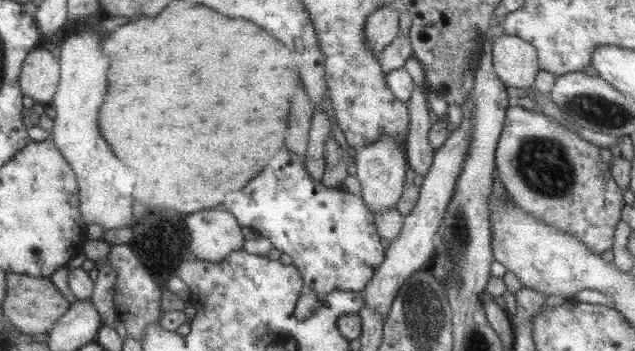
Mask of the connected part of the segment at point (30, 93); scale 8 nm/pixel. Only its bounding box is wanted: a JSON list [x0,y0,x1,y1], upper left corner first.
[18,46,59,106]

